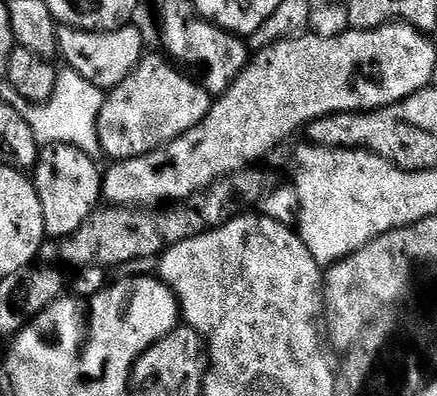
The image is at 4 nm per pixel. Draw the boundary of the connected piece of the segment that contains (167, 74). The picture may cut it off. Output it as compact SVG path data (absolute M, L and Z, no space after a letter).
M147 54L125 78L125 82L121 82L106 93L106 100L99 116L99 136L104 157L111 156L110 159L116 161L148 156L153 150L163 148L181 134L193 130L206 118L213 103L211 93L203 87L202 83L195 81L194 84L189 77L182 76L178 70L180 71L166 55Z

